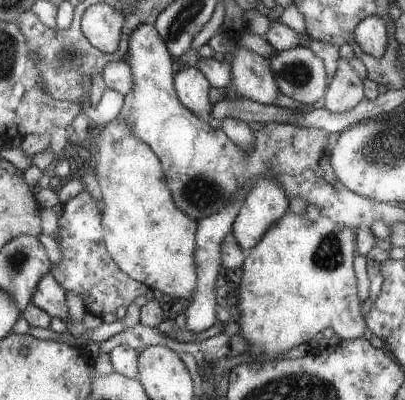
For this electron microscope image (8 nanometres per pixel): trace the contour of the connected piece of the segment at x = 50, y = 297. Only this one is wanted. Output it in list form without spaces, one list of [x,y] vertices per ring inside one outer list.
[[[47,274],[41,280],[32,303],[46,311],[52,318],[64,320],[70,314],[67,307],[67,291],[51,274]]]

